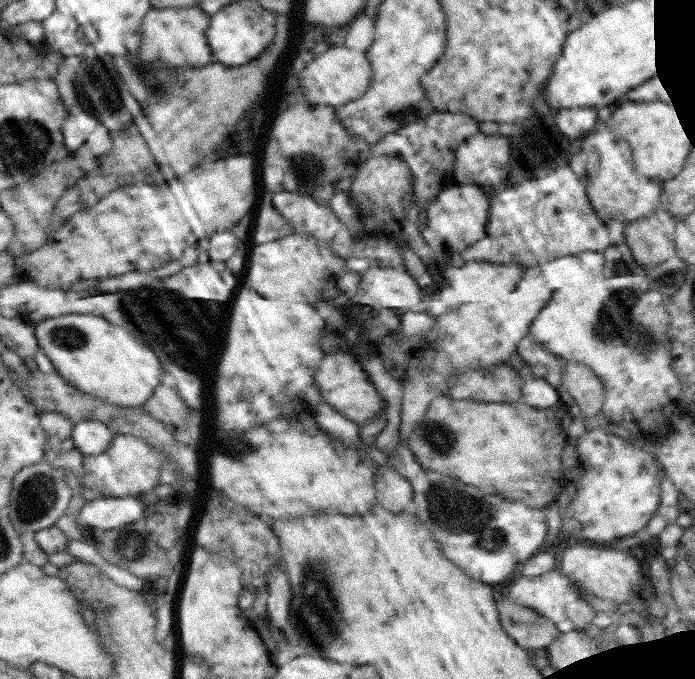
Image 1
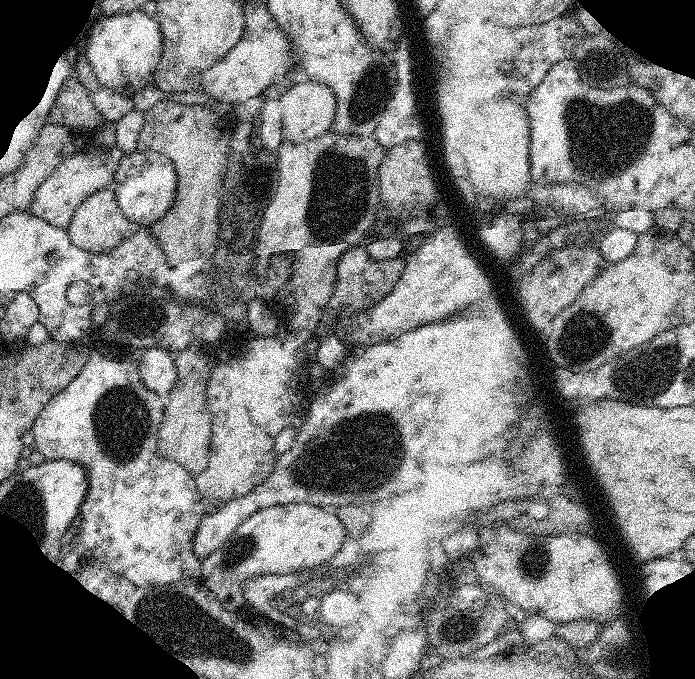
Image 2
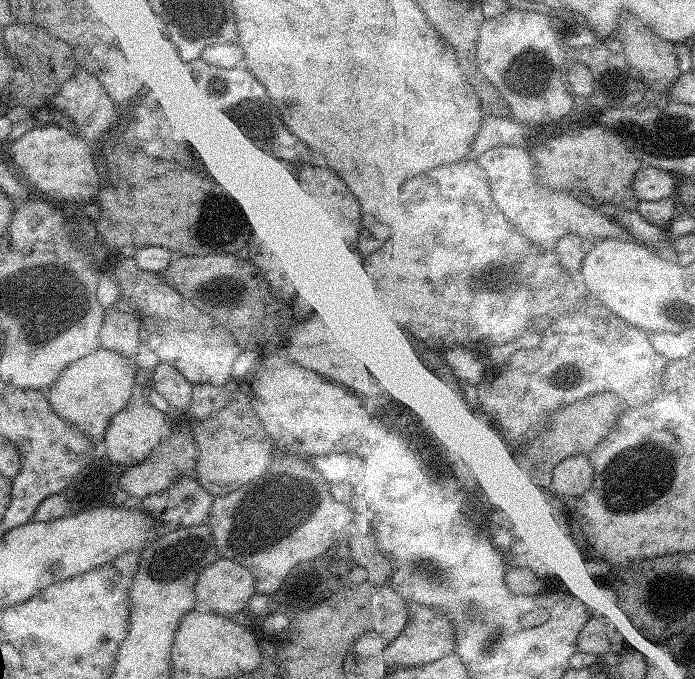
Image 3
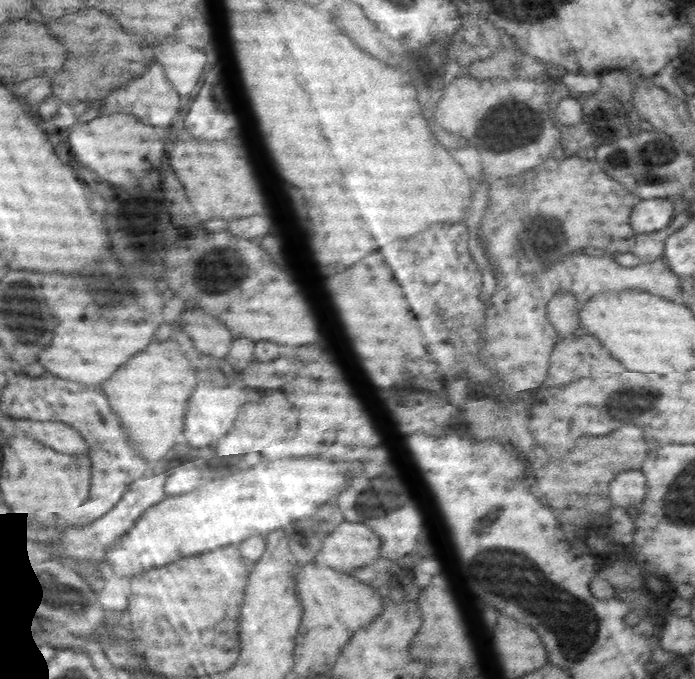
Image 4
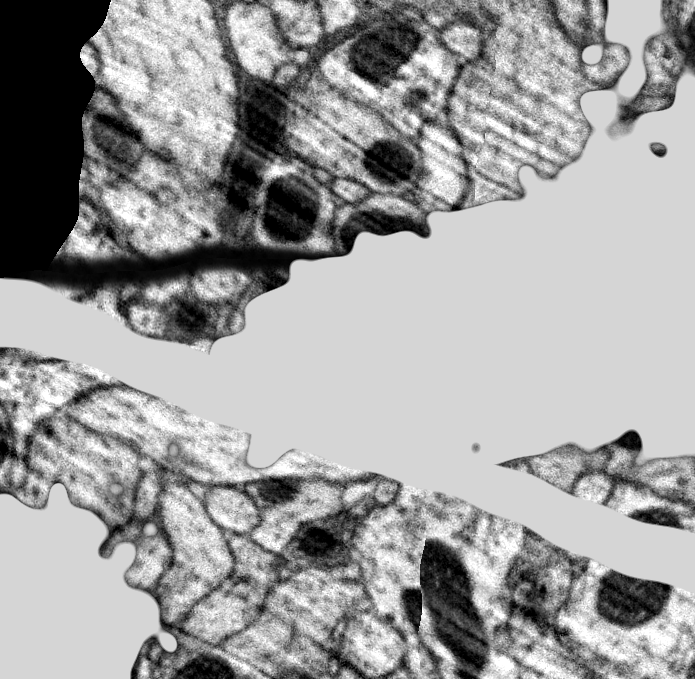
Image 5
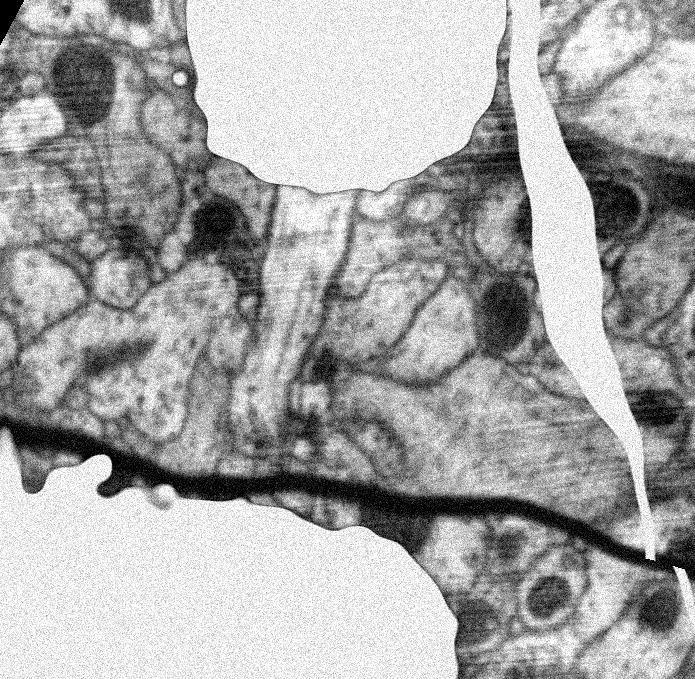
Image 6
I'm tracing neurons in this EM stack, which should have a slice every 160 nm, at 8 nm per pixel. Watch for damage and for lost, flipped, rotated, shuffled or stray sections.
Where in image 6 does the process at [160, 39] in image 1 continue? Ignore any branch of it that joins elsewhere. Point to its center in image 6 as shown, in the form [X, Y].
[35, 290]

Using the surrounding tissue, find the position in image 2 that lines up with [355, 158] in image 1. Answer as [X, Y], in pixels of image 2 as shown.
[367, 166]

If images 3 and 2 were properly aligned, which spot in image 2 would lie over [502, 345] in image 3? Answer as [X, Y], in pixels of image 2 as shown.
[315, 400]

